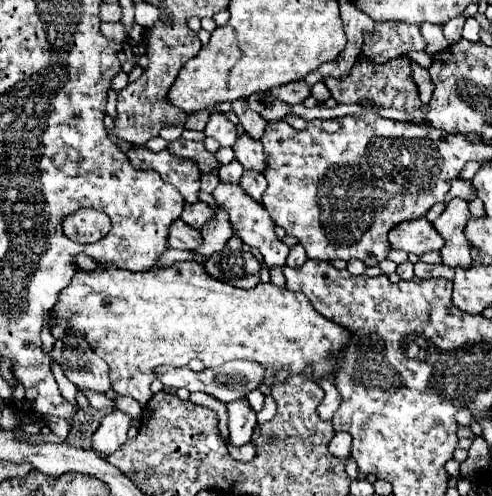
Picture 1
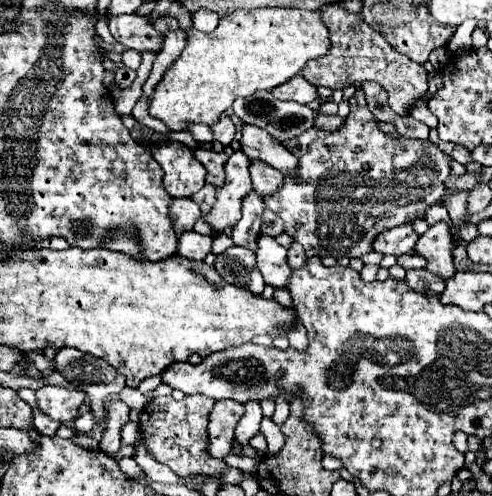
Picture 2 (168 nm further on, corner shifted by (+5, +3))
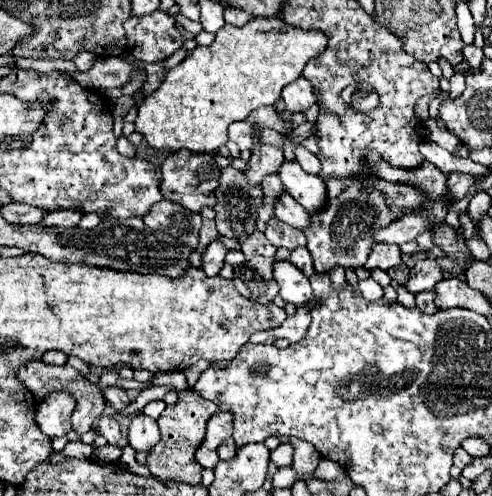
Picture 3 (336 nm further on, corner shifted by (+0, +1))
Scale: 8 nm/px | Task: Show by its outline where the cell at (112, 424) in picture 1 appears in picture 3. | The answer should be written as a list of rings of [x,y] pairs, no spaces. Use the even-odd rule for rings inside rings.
[[[104,388],[102,392],[104,392],[106,402],[108,402],[116,412],[122,412],[122,410],[130,404],[130,400],[128,400],[128,396],[126,396],[126,392],[124,392],[122,388]]]

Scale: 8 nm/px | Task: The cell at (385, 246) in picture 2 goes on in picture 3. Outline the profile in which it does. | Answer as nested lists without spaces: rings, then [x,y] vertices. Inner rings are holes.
[[[374,244],[368,262],[364,264],[368,270],[370,268],[382,268],[388,270],[392,266],[402,264],[402,252],[398,244]]]

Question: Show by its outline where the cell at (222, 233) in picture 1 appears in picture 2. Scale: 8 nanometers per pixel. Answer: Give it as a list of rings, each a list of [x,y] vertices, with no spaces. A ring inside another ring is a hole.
[[[239,150],[229,156],[225,166],[225,184],[217,190],[217,202],[207,214],[207,222],[217,230],[223,232],[227,226],[235,226],[241,214],[243,198],[253,190],[251,174],[249,174],[251,160]]]

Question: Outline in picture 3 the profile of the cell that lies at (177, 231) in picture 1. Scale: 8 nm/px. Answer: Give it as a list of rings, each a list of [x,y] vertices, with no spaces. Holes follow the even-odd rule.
[[[216,240],[210,242],[202,252],[202,270],[208,276],[216,276],[224,266],[224,256],[226,256],[226,248]]]

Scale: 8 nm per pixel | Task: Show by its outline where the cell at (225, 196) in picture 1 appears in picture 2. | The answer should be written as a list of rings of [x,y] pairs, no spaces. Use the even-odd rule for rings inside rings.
[[[259,236],[257,248],[257,266],[265,278],[265,282],[273,288],[285,288],[291,276],[291,268],[287,264],[287,250],[275,242],[271,236]]]

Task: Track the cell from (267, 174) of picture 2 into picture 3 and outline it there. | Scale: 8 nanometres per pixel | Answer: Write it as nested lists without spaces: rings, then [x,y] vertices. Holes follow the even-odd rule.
[[[280,192],[280,196],[276,198],[274,214],[294,228],[306,228],[310,224],[308,212],[304,212],[304,208],[300,208],[300,204],[296,204],[296,200],[288,192]]]

